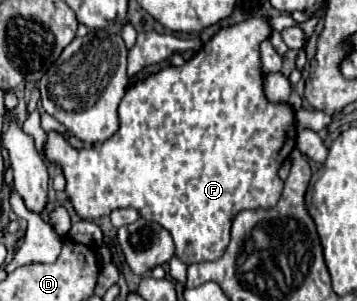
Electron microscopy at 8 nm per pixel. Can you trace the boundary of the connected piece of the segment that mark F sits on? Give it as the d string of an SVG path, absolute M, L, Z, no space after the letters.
M250 18L238 26L228 26L204 44L184 66L168 66L128 88L118 106L120 128L102 144L92 148L72 148L56 132L46 132L44 154L62 168L66 194L78 216L96 220L110 216L116 208L136 208L142 218L164 226L176 244L176 256L186 264L216 260L230 242L230 228L242 210L270 210L282 194L278 178L280 164L296 144L294 110L288 104L272 104L262 92L262 68L258 44L270 36L264 18Z

